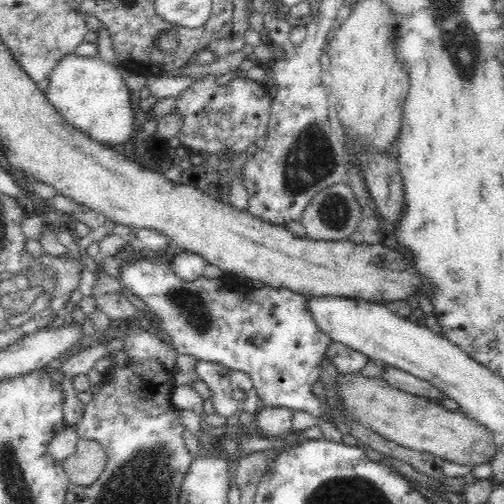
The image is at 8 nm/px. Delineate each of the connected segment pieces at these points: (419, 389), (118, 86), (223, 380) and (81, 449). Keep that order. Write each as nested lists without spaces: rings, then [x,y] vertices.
[[[388,367],[383,369],[383,372],[378,376],[379,380],[384,380],[389,386],[398,390],[407,392],[411,395],[421,396],[427,400],[439,401],[445,398],[442,391],[436,389],[432,384],[411,376],[406,372],[397,370],[396,368]]]
[[[70,53],[58,60],[43,87],[48,103],[76,130],[113,147],[131,138],[138,120],[132,112],[130,89],[124,83],[122,71],[114,65],[96,56]]]
[[[197,361],[193,371],[199,381],[210,388],[208,399],[212,402],[214,414],[223,416],[230,424],[234,424],[240,403],[232,397],[232,371],[222,364],[204,361]]]
[[[81,438],[74,455],[60,462],[72,486],[88,487],[100,478],[105,469],[106,458],[106,452],[98,442]]]

